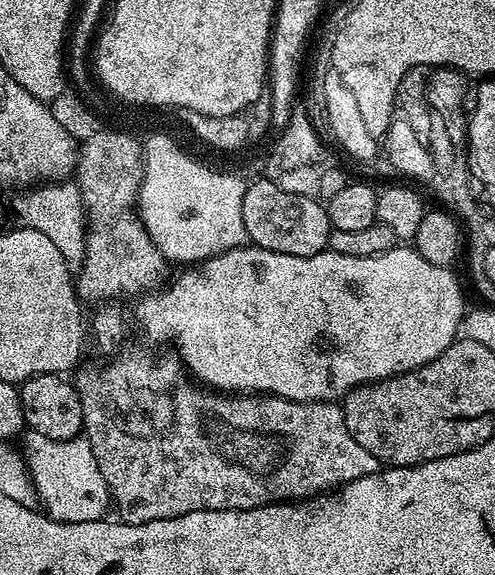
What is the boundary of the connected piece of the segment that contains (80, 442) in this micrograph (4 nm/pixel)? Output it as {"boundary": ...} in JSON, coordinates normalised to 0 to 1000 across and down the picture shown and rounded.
{"boundary":[[[57,748],[46,762],[44,790],[87,892],[111,908],[198,908],[216,896],[210,892],[222,887],[218,843],[176,762],[149,758],[141,765],[109,765],[67,748]]]}

